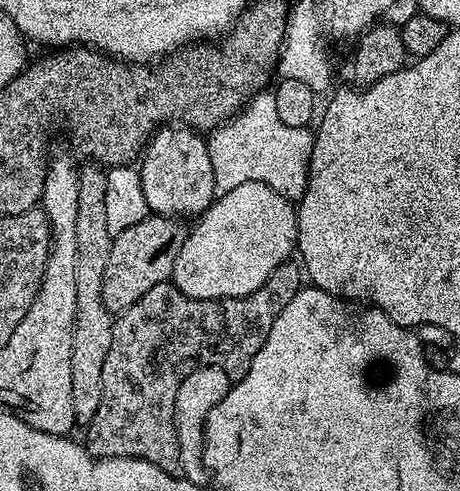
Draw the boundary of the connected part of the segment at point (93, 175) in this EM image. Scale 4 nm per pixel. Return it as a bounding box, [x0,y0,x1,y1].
[70,162,113,426]

